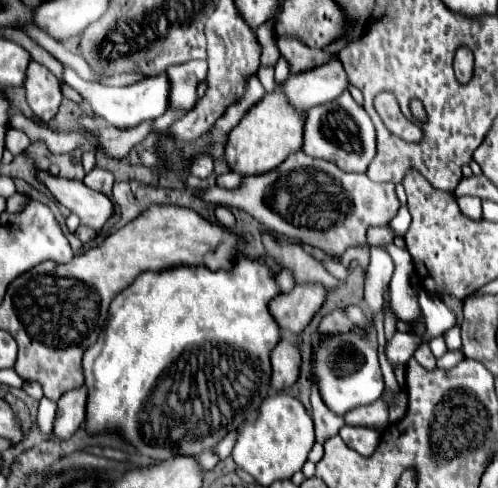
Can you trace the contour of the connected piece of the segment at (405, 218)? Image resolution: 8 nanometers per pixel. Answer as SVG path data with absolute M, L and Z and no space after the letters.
M401 206L399 212L397 212L397 216L391 220L389 226L395 230L397 236L403 236L407 232L407 228L409 228L409 222L411 222L411 214L409 214L407 206Z

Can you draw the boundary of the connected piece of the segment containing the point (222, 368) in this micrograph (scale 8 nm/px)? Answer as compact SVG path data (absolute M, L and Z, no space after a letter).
M237 254L233 264L231 270L217 272L205 266L143 272L113 298L113 312L109 310L105 330L83 356L85 384L89 388L89 432L117 430L143 456L155 460L169 460L175 454L197 456L213 448L227 432L239 428L247 412L261 406L271 394L269 356L281 338L279 324L269 312L269 302L281 290L275 282L275 272L265 262Z

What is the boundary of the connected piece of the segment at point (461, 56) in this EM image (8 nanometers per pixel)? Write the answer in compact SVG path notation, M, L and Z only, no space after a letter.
M459 48L459 52L455 54L453 70L455 70L457 82L467 84L471 80L471 74L473 74L473 54L471 54L471 50Z

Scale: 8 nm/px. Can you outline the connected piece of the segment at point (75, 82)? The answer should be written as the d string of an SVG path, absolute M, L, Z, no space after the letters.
M65 68L65 82L89 102L91 110L97 116L105 118L115 128L123 128L123 130L125 128L135 128L145 120L155 120L157 116L165 114L167 108L169 108L169 80L167 80L165 74L151 76L149 80L137 82L137 84L127 86L127 88L111 88L111 86L101 86L101 84L95 84L95 82L85 82L83 78L77 76L75 70Z

